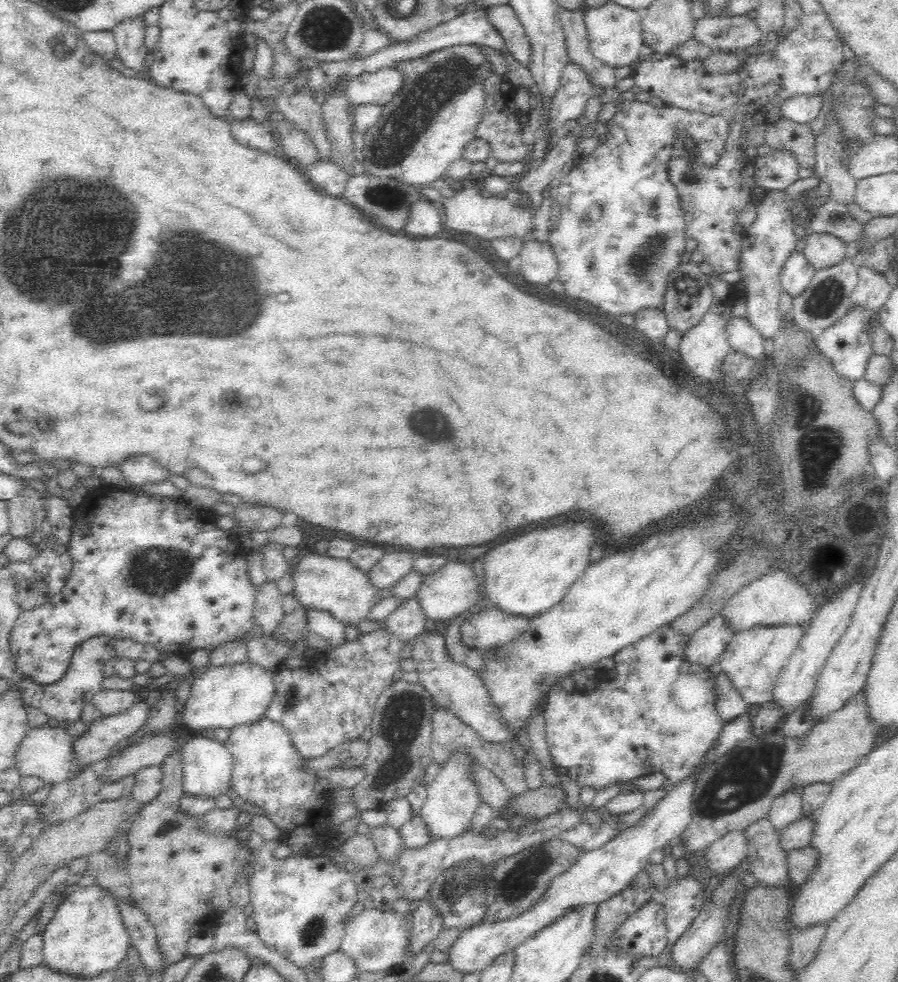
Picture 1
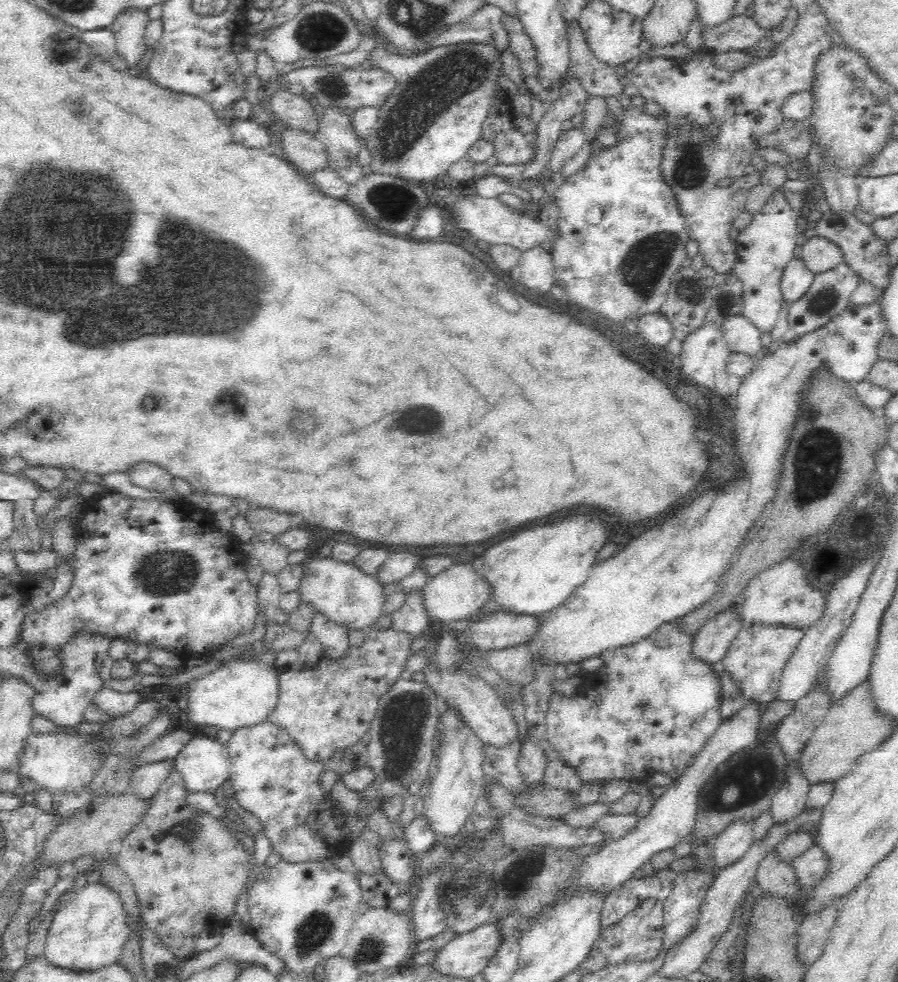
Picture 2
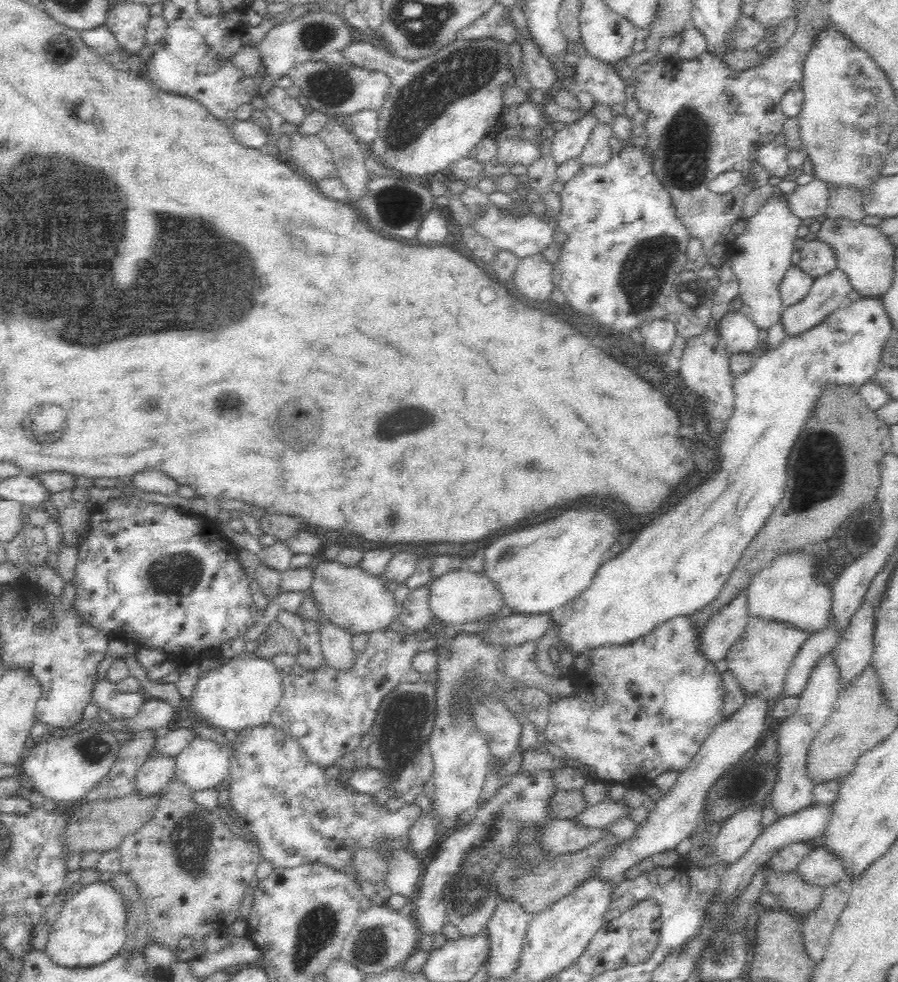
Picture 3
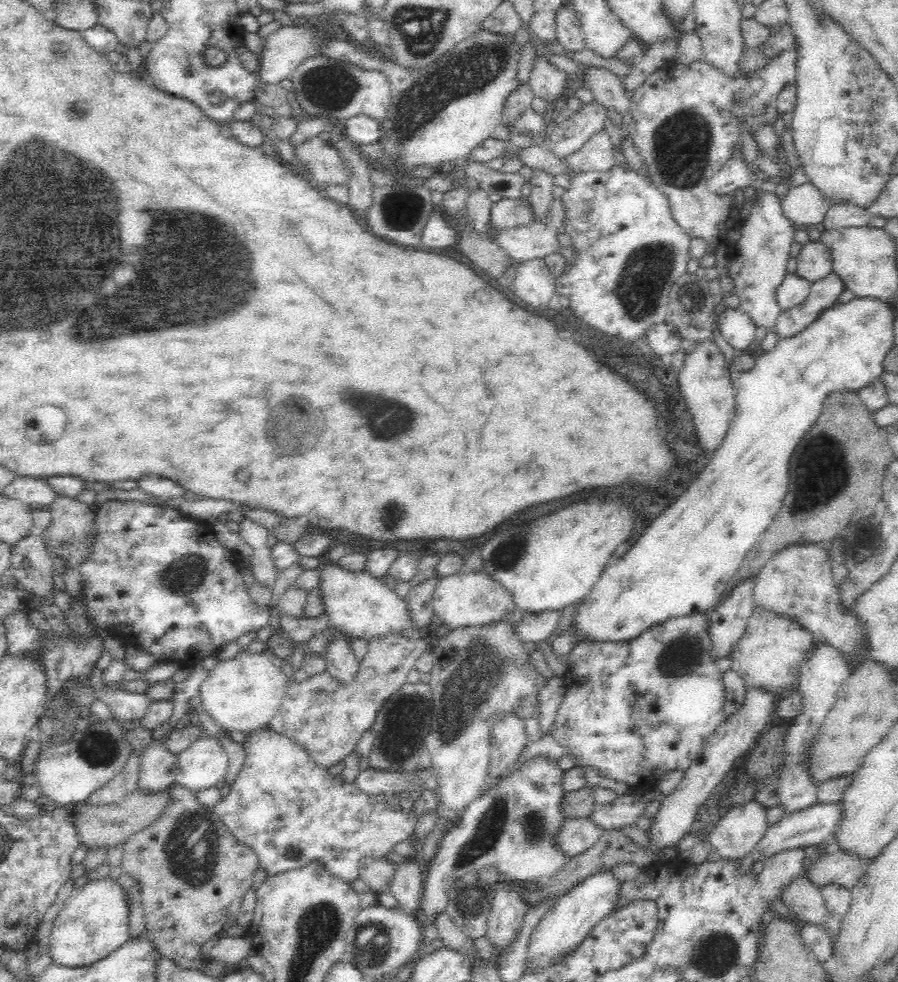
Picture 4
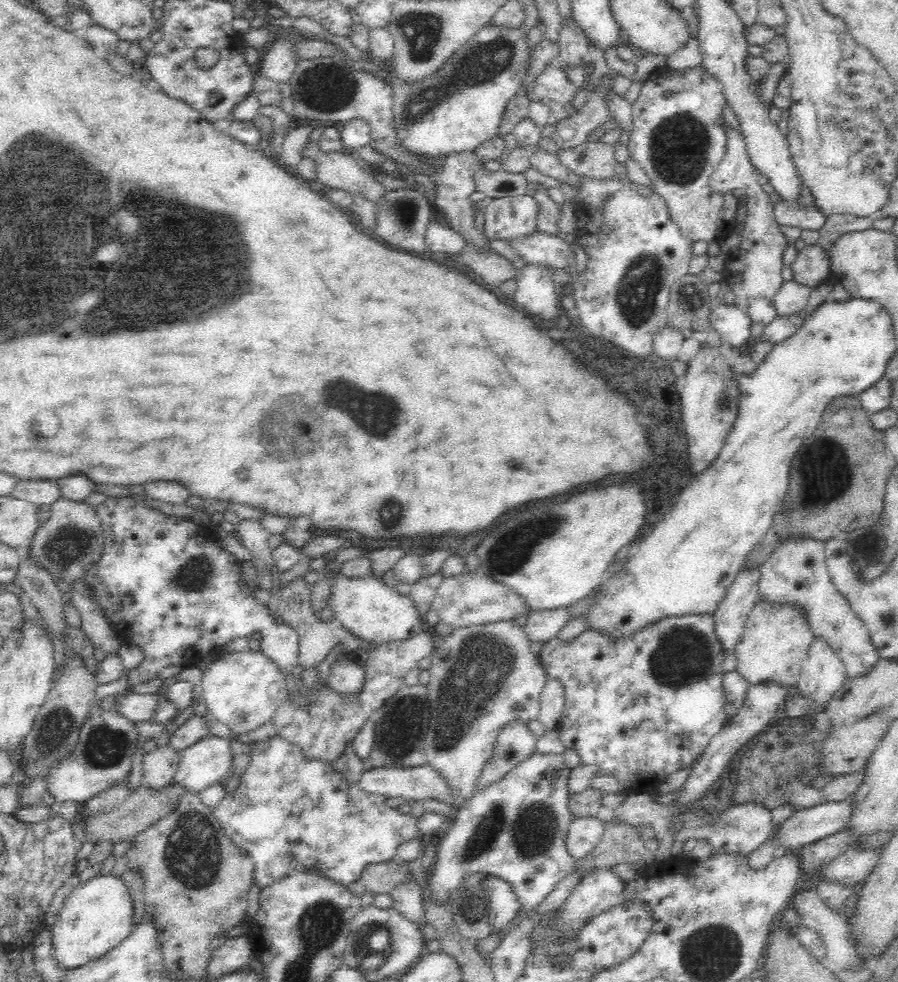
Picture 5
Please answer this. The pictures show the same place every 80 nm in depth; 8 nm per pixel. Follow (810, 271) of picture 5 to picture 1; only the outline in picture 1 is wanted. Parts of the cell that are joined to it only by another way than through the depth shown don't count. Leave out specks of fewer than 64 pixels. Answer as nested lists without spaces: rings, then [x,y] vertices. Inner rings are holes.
[[[807,232],[803,251],[808,262],[816,268],[828,268],[850,254],[849,243],[829,232]]]

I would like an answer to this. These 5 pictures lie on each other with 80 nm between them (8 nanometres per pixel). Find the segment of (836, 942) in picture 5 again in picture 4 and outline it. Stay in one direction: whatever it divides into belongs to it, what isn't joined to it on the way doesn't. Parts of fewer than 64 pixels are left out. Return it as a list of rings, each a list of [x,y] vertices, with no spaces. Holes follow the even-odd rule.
[[[804,873],[796,874],[782,884],[776,896],[784,902],[799,923],[825,922],[832,933],[838,930],[840,917],[826,915],[821,887],[817,887]]]

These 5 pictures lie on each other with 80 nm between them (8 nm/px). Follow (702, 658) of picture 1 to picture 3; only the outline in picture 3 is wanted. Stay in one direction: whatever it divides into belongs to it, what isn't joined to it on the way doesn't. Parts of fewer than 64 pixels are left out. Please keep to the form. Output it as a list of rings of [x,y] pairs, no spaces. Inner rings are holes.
[[[744,592],[715,614],[697,633],[697,650],[713,663],[723,661],[749,621]]]

